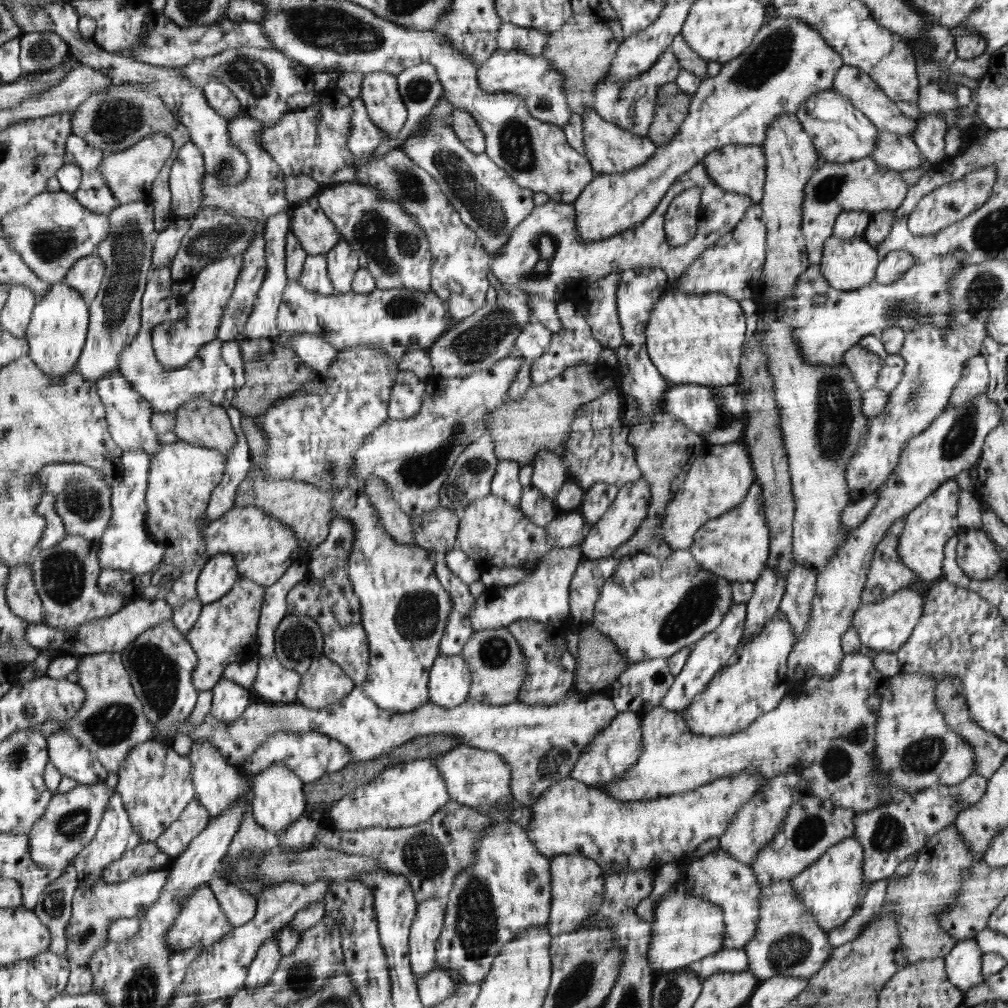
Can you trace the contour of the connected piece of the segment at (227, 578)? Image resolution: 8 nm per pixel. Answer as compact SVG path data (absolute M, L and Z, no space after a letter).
M230 554L211 556L199 575L198 599L203 605L215 603L235 586L238 580L235 558Z

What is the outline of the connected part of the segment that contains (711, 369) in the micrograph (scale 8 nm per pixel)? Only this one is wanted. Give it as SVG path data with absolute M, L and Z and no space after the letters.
M673 283L652 307L645 333L648 356L668 384L694 384L703 387L737 384L746 340L746 317L739 301L717 292L689 295L676 290L676 283Z

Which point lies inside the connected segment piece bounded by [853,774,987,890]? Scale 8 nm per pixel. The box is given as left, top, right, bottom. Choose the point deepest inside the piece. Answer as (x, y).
(890, 833)

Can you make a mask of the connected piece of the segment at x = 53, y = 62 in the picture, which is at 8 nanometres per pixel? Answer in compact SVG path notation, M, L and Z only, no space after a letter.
M53 30L19 37L22 78L48 73L68 56L68 43Z

